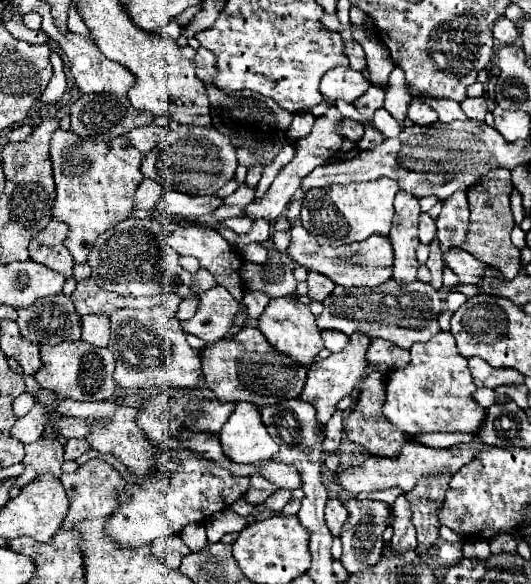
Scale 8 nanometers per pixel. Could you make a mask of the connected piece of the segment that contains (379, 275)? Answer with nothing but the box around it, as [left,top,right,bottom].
[288,220,392,288]

